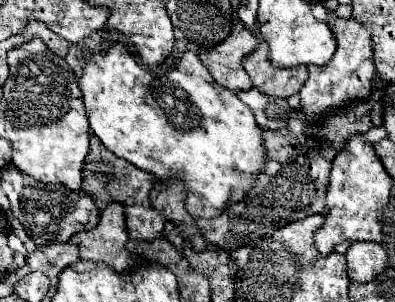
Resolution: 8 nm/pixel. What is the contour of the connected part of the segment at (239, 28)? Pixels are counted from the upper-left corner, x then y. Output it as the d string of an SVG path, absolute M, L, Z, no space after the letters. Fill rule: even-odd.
M236 22L232 34L224 42L216 44L212 50L200 52L198 58L210 70L210 74L218 84L230 90L248 90L252 88L252 82L246 70L242 70L240 62L256 46L258 46L258 38L254 36L254 32L242 26L242 22Z

